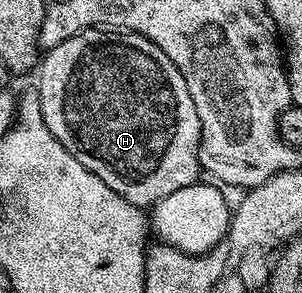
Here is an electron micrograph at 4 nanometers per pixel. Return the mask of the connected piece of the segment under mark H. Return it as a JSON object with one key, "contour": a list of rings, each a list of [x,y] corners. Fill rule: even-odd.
{"contour":[[[86,28],[67,38],[67,42],[59,42],[59,46],[48,49],[36,76],[35,91],[41,100],[47,130],[51,130],[91,174],[107,182],[107,186],[127,202],[152,206],[175,194],[175,190],[198,183],[200,176],[197,175],[203,172],[199,158],[199,114],[195,102],[191,102],[187,82],[183,82],[183,74],[179,74],[175,62],[171,62],[155,42],[134,32]]]}

